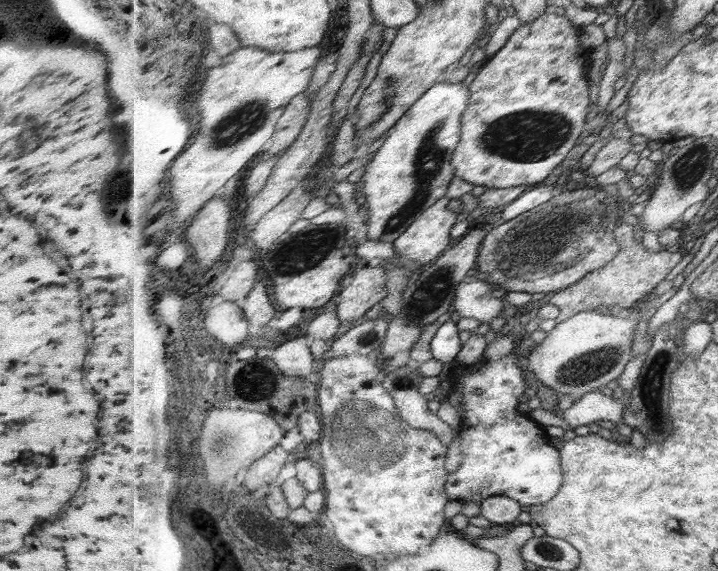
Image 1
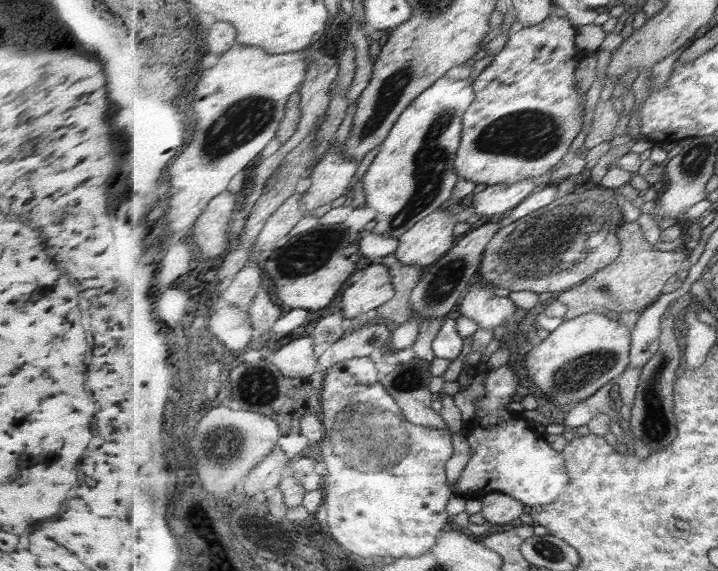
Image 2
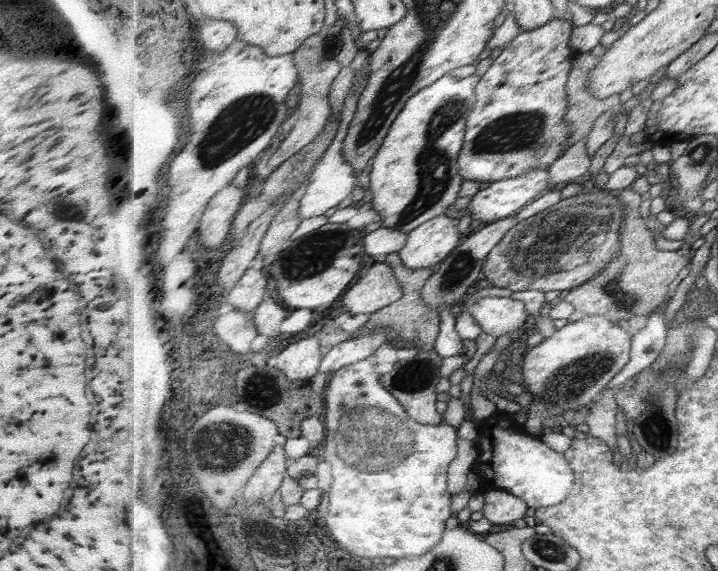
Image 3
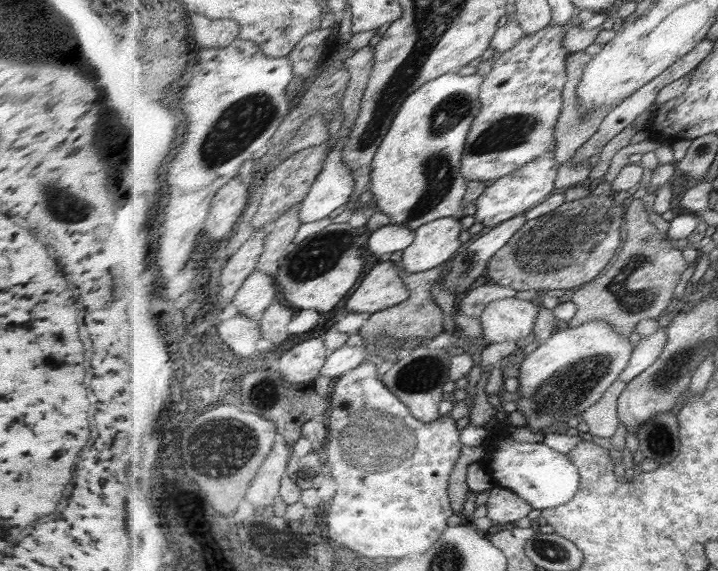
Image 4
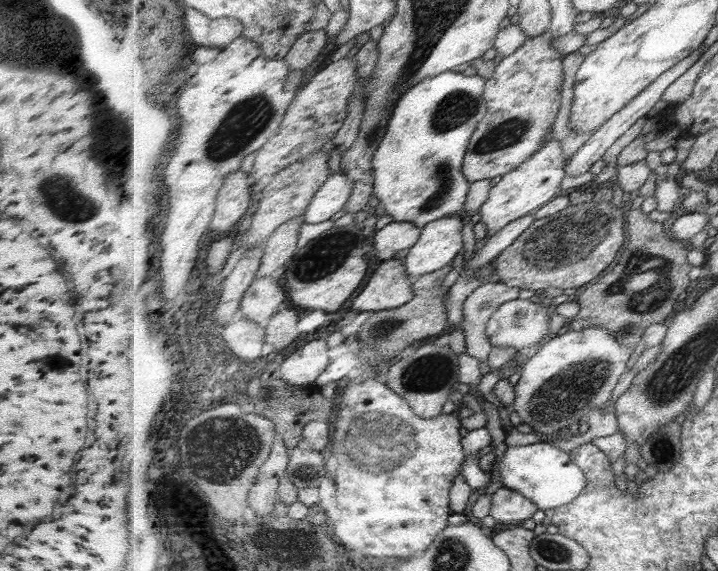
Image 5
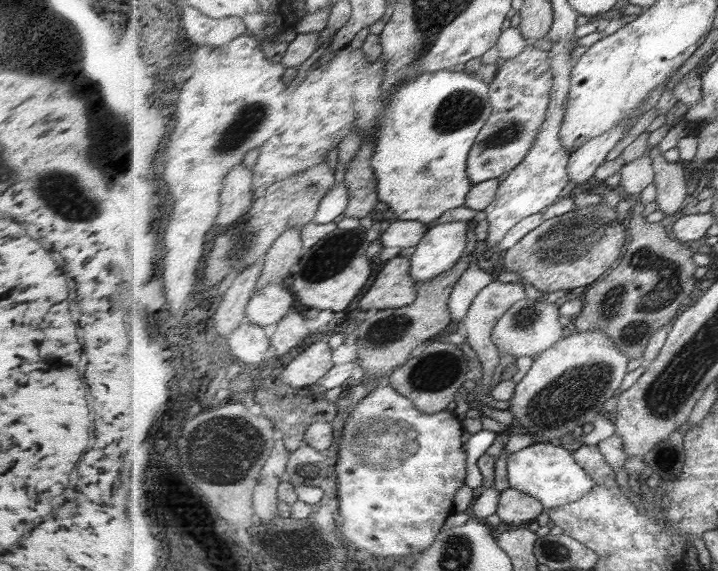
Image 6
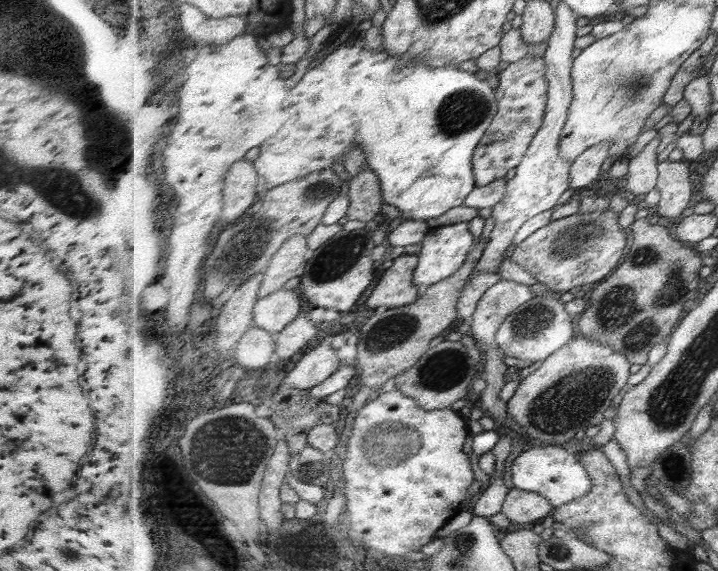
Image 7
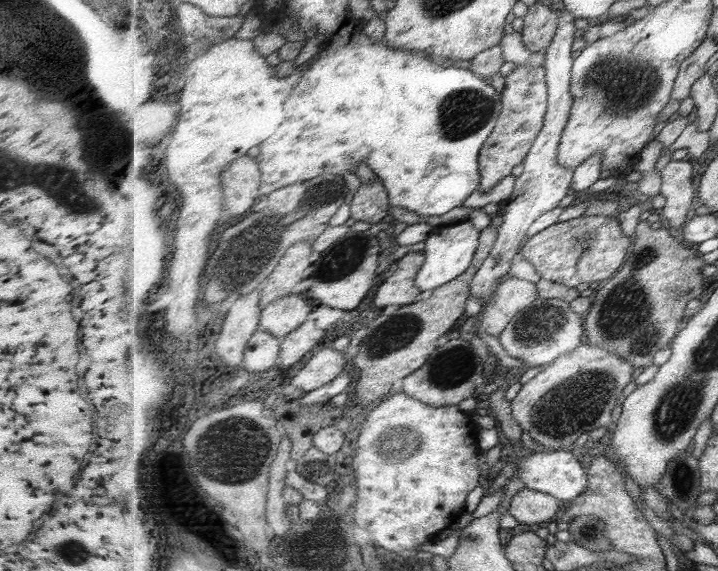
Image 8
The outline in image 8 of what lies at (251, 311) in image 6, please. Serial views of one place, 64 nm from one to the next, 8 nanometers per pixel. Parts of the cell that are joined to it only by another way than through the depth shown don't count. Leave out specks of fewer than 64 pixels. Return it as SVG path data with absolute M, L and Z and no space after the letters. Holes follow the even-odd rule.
M291 293L262 307L260 329L283 338L313 318L312 310L304 294Z

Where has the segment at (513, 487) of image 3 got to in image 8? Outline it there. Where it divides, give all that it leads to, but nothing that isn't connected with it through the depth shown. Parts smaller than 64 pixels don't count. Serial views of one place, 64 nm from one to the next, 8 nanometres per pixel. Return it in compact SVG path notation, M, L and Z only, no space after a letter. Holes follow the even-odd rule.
M553 449L531 453L521 461L519 476L525 488L529 490L539 490L545 494L555 496L561 502L570 501L580 497L589 486L588 470L581 466L577 460L577 452L572 449Z

